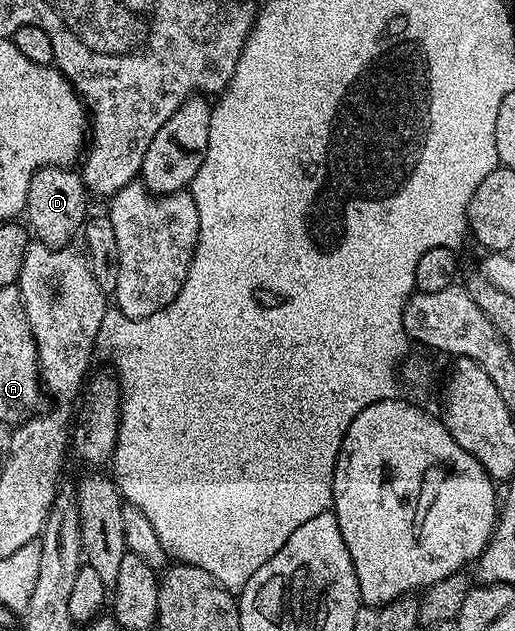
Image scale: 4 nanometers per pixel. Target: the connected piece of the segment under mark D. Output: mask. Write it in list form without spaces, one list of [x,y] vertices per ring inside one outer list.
[[[44,166],[34,172],[31,184],[27,184],[23,218],[36,241],[42,242],[44,246],[65,248],[72,243],[69,241],[76,234],[78,237],[82,233],[86,217],[90,213],[89,201],[91,198],[86,191],[85,181],[76,169],[67,166]]]

